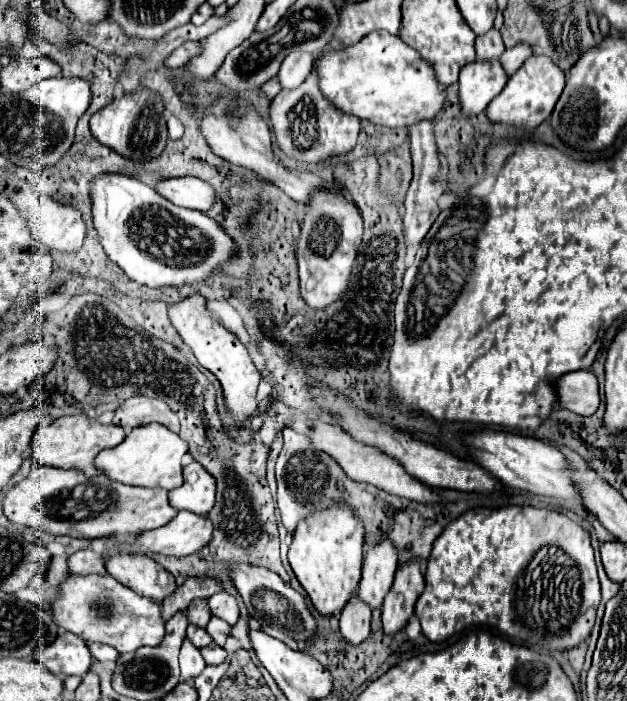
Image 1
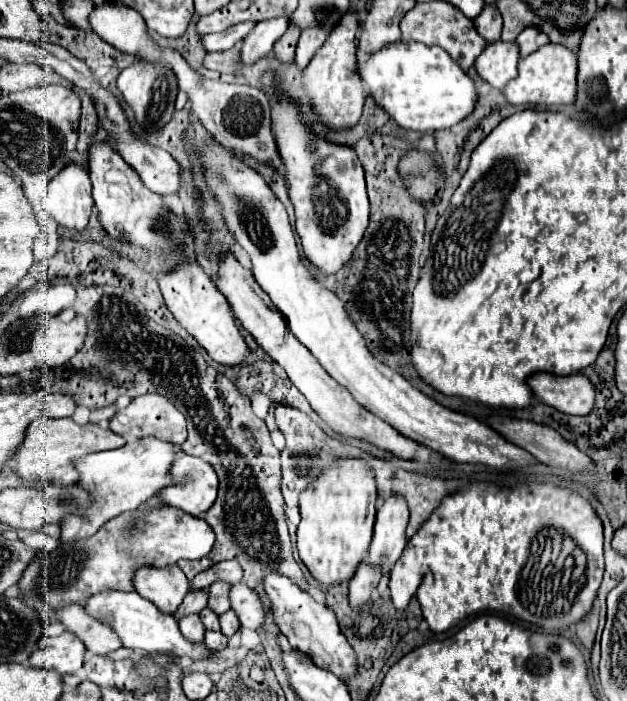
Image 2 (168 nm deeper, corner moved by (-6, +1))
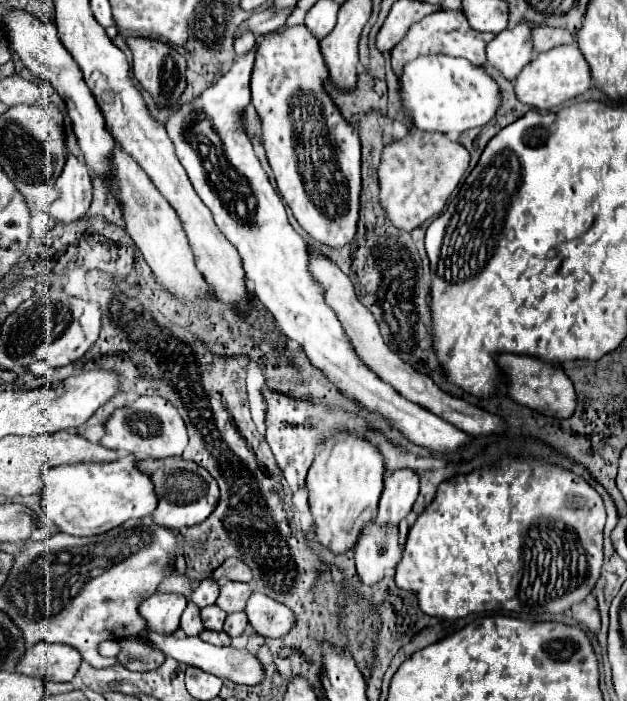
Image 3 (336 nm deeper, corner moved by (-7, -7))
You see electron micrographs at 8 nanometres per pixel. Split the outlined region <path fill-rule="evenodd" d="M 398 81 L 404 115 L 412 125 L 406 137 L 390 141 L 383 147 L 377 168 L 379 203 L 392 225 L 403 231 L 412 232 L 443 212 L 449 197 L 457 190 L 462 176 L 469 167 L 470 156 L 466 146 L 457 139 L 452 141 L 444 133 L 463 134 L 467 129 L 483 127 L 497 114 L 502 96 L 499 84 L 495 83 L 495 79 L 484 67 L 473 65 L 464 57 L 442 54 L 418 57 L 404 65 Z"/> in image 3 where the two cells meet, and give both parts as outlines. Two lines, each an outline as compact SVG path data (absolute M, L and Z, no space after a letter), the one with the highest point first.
M442 54L418 57L404 65L398 81L404 115L410 120L412 126L424 132L463 134L467 129L483 127L495 117L502 101L501 90L499 84L495 83L495 79L483 66L473 65L464 57Z
M412 125L406 137L385 144L377 178L379 203L387 220L403 231L412 232L440 215L466 173L469 158L469 151L459 140L452 141L444 133L420 131Z

